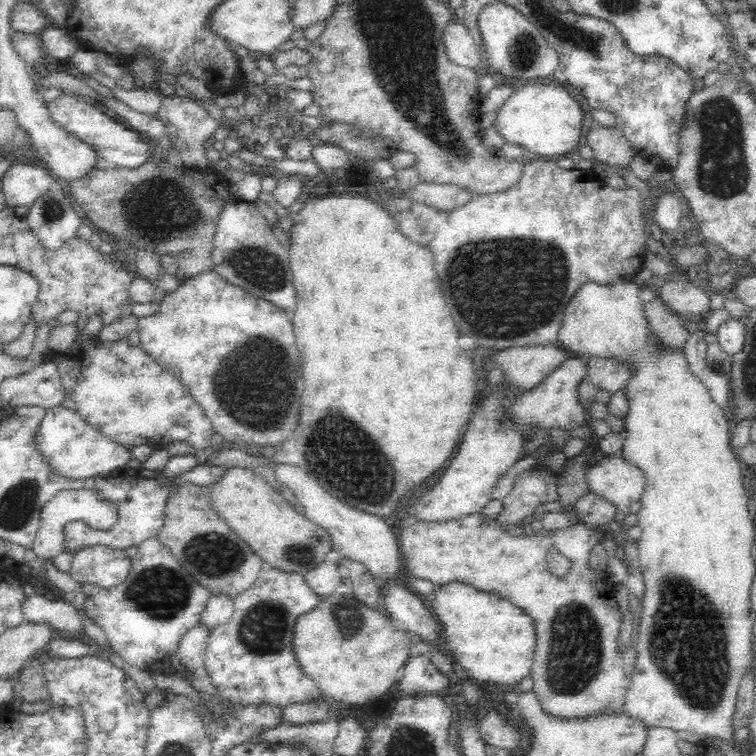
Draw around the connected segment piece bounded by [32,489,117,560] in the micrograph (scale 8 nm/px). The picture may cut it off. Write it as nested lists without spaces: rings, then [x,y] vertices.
[[[68,489],[56,493],[42,508],[40,524],[32,549],[42,560],[52,560],[60,551],[65,550],[64,528],[70,521],[84,519],[88,524],[100,529],[107,529],[117,519],[116,505],[109,502],[98,502],[95,490]]]

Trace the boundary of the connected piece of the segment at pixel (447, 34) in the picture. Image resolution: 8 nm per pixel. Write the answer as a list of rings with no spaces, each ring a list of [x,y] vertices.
[[[454,19],[445,26],[443,43],[452,62],[468,68],[478,66],[482,56],[461,20]]]

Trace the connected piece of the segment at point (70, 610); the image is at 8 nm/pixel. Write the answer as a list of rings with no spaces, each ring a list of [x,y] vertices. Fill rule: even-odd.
[[[30,594],[21,598],[20,609],[26,622],[44,622],[57,634],[84,636],[82,620],[78,612],[62,598],[48,599],[42,594]]]

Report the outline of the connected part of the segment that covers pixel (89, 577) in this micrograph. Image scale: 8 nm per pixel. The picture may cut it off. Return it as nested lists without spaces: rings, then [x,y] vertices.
[[[104,545],[87,546],[73,551],[70,576],[81,586],[92,584],[104,589],[120,585],[129,574],[131,554]]]

